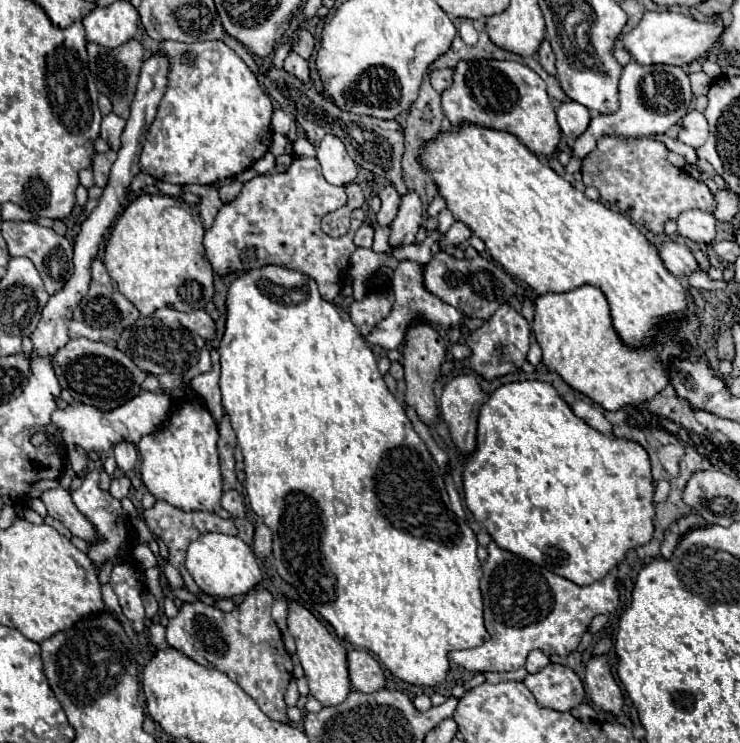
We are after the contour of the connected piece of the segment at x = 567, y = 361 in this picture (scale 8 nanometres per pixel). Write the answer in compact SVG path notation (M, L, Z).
M581 286L581 288L575 288L571 292L563 292L563 294L537 296L535 318L533 318L531 326L533 326L535 340L543 350L543 364L547 368L555 370L573 390L585 394L587 398L591 398L601 408L619 410L627 404L647 402L649 398L659 394L669 384L669 374L667 374L669 360L671 360L671 356L681 356L681 358L685 356L683 344L695 342L697 330L699 330L699 318L695 314L691 314L685 322L669 324L657 334L655 344L651 348L633 350L633 348L627 348L619 340L617 332L613 330L611 316L609 316L609 304L607 304L607 298L603 296L603 292L595 286Z

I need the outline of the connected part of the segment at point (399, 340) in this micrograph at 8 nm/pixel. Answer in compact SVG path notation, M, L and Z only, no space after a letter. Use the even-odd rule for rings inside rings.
M401 262L397 266L397 270L393 272L391 288L393 288L393 294L395 294L393 310L373 330L373 334L367 336L367 340L371 344L383 346L385 350L397 350L405 344L405 334L413 324L427 324L435 330L443 328L445 332L449 332L453 326L463 326L463 322L465 322L465 316L457 308L441 302L437 296L433 296L431 292L425 290L425 286L423 286L423 264L419 264L419 262Z

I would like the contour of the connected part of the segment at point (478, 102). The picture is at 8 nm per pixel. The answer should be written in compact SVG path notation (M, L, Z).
M461 60L453 70L451 86L441 94L441 108L453 128L461 124L475 124L491 130L503 130L517 136L533 154L551 156L559 144L561 130L555 120L553 104L545 90L547 90L547 84L527 64L513 62L513 60L467 60L467 62Z

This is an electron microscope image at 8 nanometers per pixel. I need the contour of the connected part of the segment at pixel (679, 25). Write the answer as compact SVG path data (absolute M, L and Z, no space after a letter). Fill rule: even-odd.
M649 12L641 22L623 36L623 48L631 54L631 60L637 64L675 64L685 66L693 60L705 58L711 54L713 44L723 32L723 22L699 22L677 12Z

